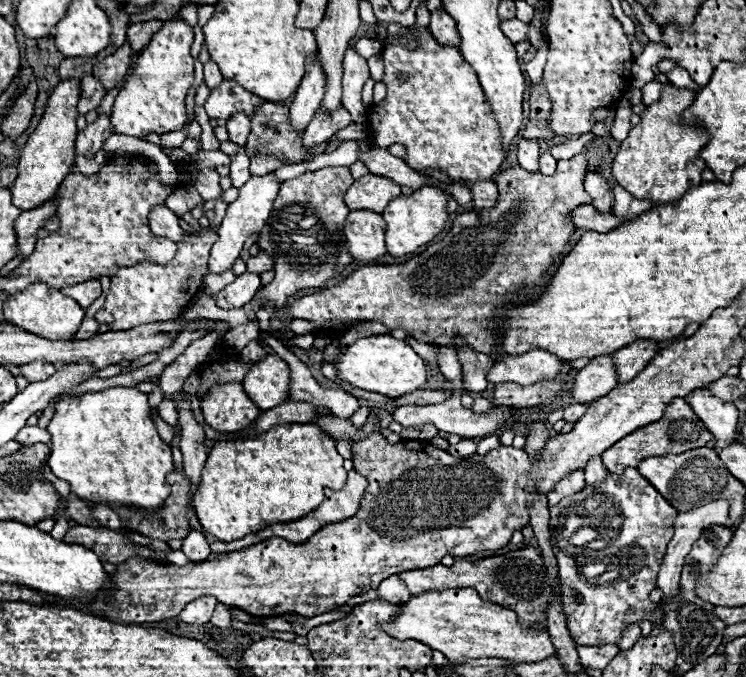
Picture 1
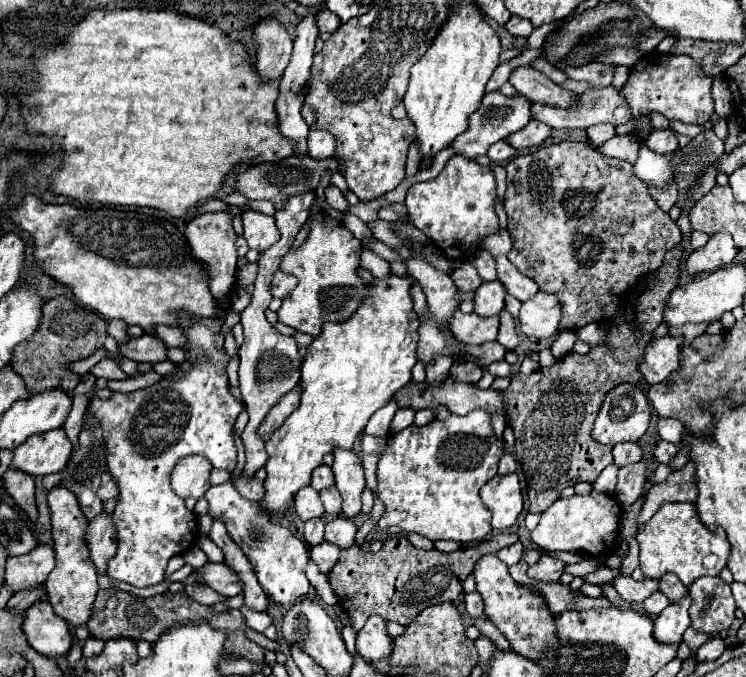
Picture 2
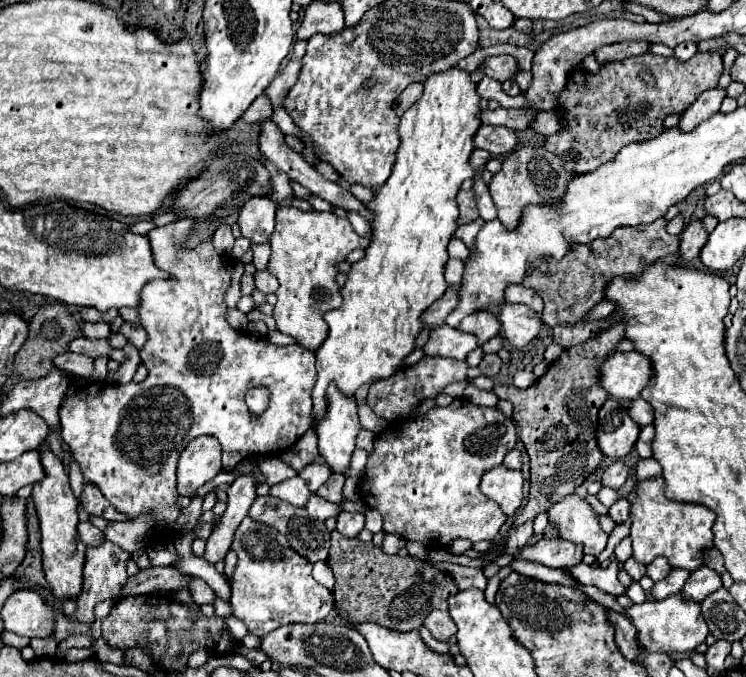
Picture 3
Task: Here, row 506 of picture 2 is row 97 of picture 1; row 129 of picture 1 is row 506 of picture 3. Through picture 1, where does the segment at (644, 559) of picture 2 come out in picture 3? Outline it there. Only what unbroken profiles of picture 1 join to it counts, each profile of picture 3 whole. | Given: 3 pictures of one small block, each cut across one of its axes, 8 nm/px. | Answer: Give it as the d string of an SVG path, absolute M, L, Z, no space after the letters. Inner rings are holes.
M650 478L638 486L638 502L632 504L632 548L634 558L640 564L650 564L654 558L664 556L668 558L672 568L682 570L696 570L704 566L706 552L714 546L712 526L716 522L716 514L700 504L680 504L672 502L664 496L664 478Z

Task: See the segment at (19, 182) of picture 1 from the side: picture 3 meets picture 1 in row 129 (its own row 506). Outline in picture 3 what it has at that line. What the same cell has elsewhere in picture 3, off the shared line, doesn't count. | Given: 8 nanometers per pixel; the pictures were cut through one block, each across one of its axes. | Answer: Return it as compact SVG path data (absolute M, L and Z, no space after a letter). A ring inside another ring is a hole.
M40 446L40 454L42 454L42 464L44 464L46 476L38 484L34 484L32 498L34 498L34 504L38 510L40 530L42 530L44 574L58 600L66 600L66 598L74 600L74 598L78 598L78 594L82 590L82 568L84 568L84 552L86 552L86 546L78 540L78 530L76 530L78 500L70 490L68 472L64 470L62 462L46 446Z

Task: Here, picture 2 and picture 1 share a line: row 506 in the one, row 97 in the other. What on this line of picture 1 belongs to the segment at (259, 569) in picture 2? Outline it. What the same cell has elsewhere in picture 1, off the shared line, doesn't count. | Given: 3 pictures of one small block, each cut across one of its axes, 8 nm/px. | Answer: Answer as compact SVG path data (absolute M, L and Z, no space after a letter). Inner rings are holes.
M224 80L210 92L204 108L212 120L228 120L238 112L244 112L248 118L252 118L256 108L264 102L266 100L256 98L256 94L248 94L248 90L242 86L236 86L236 82Z

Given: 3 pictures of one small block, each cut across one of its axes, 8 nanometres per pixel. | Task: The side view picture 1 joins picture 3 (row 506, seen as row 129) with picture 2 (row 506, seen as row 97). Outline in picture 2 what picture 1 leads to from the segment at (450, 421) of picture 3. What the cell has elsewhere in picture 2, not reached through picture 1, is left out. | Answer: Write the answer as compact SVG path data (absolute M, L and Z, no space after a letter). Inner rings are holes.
M484 410L470 412L468 416L452 414L448 420L432 420L426 426L408 426L406 430L392 434L388 448L378 462L378 496L386 506L384 516L378 520L380 530L390 526L400 528L400 532L416 532L434 540L454 540L454 542L478 542L490 534L490 510L480 500L480 488L496 476L498 460L504 454L504 444L496 438L490 424L490 414Z

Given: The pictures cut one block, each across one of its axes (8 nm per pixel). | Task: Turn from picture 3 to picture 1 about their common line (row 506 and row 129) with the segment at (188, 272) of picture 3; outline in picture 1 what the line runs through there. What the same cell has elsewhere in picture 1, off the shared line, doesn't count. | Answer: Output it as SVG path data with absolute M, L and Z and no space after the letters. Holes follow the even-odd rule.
M166 20L158 34L140 50L140 58L134 64L134 72L120 88L110 122L116 134L142 138L144 134L176 132L186 120L186 96L190 82L194 82L194 58L190 56L190 44L194 40L192 26L184 20Z

